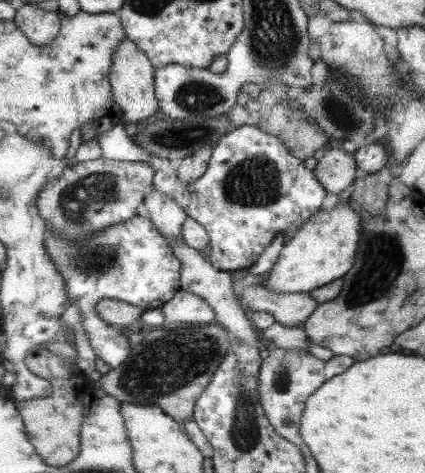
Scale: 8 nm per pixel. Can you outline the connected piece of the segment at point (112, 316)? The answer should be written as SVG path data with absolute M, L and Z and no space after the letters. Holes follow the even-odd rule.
M100 299L96 305L96 314L102 318L102 320L108 322L111 326L117 328L121 327L140 327L140 322L143 315L143 309L140 306L129 304L128 302L118 301L114 299ZM138 325L138 327L136 327Z

